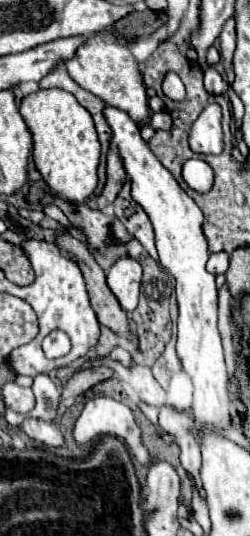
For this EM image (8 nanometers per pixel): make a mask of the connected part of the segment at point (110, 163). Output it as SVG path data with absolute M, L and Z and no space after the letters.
M109 152L107 154L107 182L105 182L101 194L93 196L89 202L95 202L99 208L105 208L107 204L111 204L117 198L117 194L119 194L119 190L121 190L121 186L125 182L125 176L127 174L123 170L119 154L117 152Z

